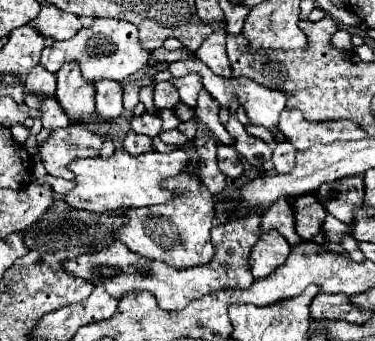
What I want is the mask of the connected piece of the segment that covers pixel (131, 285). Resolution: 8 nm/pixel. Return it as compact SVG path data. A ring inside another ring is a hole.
M250 214L246 218L238 218L234 222L212 228L212 242L216 242L216 254L214 254L212 262L206 266L178 270L178 268L166 266L158 260L148 260L148 258L136 256L132 250L126 248L126 244L122 244L118 240L114 240L110 246L106 246L100 252L82 254L78 258L64 260L62 266L70 274L90 280L94 286L104 286L112 298L122 298L130 290L148 290L156 296L156 302L160 304L160 308L182 310L184 306L188 306L188 302L198 300L198 298L202 298L210 292L222 290L222 288L224 290L228 290L228 288L246 290L254 282L250 264L248 264L248 256L250 256L250 248L258 242L258 238L260 238L260 216Z

